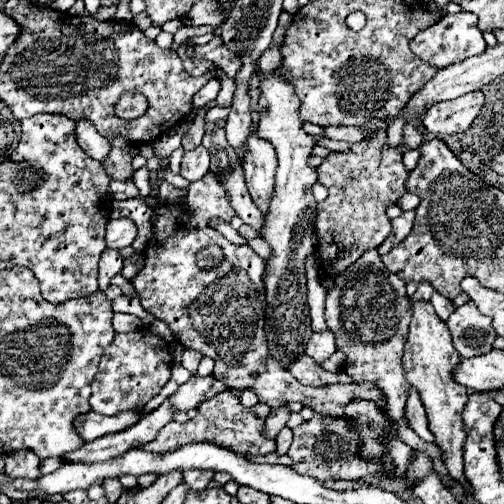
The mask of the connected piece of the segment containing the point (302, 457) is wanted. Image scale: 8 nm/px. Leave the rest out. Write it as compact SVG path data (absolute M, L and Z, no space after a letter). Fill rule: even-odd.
M314 414L310 420L302 422L294 430L294 440L288 450L288 456L292 458L292 468L298 474L312 476L320 482L326 480L360 480L368 476L376 476L382 472L384 464L380 458L364 458L360 454L364 446L362 432L350 424L348 418L328 418L322 414Z

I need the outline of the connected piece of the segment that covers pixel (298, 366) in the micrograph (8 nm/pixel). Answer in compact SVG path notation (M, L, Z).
M302 356L288 370L304 386L328 386L328 384L350 384L352 382L352 378L346 372L342 372L342 370L338 370L338 372L326 372L310 356Z

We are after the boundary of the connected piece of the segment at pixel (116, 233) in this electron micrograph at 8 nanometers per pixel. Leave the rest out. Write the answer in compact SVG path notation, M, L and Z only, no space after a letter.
M110 218L106 224L106 248L120 250L136 238L136 226L130 218Z

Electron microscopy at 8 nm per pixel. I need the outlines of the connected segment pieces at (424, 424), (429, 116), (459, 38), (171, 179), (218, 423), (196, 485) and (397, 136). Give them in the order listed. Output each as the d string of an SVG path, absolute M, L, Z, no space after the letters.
M412 388L408 402L406 402L406 416L408 416L408 424L410 428L424 440L424 442L434 442L434 434L428 428L428 420L426 420L426 412L424 406L420 402L418 392Z
M480 90L468 92L456 100L434 102L424 116L424 126L428 132L434 134L464 132L478 116L482 104L484 104L484 94Z
M462 10L462 12L456 12L456 14L446 14L438 24L434 24L426 30L420 30L416 34L416 38L412 40L410 48L420 60L424 60L430 66L440 70L440 68L446 68L450 64L462 62L470 56L482 54L486 50L486 42L482 38L482 32L476 26L476 14Z
M168 164L164 165L163 168L164 168L163 178L168 183L173 185L175 188L179 189L188 188L188 186L190 185L190 182L188 180L185 180L180 174L174 174L173 172L171 172Z
M232 390L220 392L218 396L204 400L198 408L196 408L196 416L190 418L188 422L180 424L180 422L168 422L156 436L156 440L138 446L140 450L148 450L148 452L166 452L166 450L176 450L180 446L192 444L192 442L210 442L222 448L228 448L232 452L240 452L240 454L248 454L248 456L260 456L260 454L268 454L272 450L276 450L274 440L264 440L264 436L260 436L260 428L264 426L264 420L268 418L268 404L258 402L252 408L246 408L240 404L240 400L234 396Z
M192 470L192 472L184 472L184 478L182 478L182 484L188 486L190 492L202 492L210 480L212 480L212 472L200 472L200 470Z
M406 116L396 118L396 120L387 129L387 142L388 146L398 147L403 135L403 127L406 122Z

